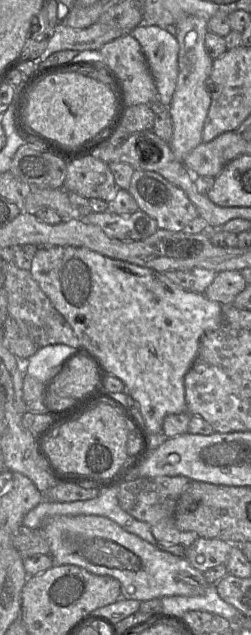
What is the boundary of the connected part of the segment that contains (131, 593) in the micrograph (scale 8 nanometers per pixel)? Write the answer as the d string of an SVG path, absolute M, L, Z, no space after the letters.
M59 516L49 521L43 530L54 565L76 565L96 575L111 576L120 582L124 599L142 602L165 596L201 596L210 586L204 572L195 569L185 557L160 550L109 518Z

